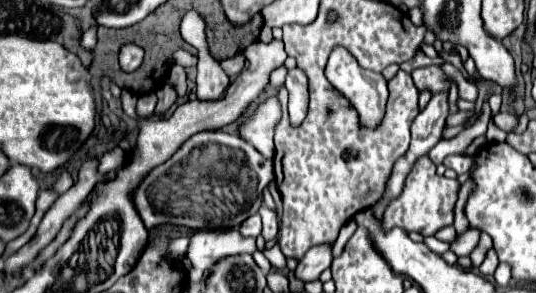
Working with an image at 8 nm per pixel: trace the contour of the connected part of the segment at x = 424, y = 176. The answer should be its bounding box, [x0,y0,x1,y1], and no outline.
[383,155,459,237]

